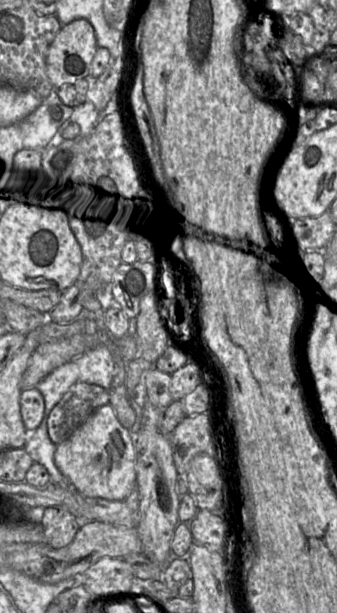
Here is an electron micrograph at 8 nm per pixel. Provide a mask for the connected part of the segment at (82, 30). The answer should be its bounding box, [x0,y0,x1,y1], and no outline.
[46,19,97,88]

